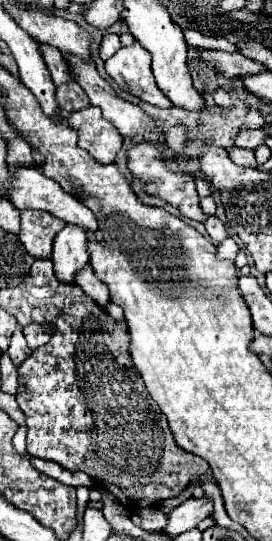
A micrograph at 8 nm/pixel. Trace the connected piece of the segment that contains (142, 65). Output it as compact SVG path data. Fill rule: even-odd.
M135 41L129 47L121 47L111 59L105 61L105 71L113 81L141 101L159 109L169 109L173 103L159 91L151 73L151 55Z

